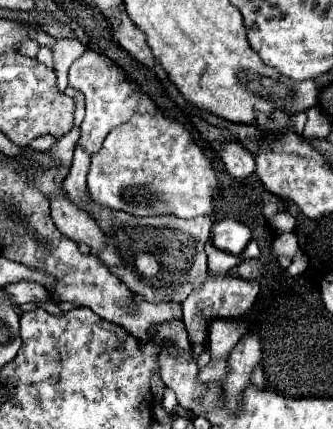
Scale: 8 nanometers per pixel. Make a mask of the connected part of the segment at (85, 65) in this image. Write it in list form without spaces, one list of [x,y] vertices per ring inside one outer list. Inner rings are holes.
[[[88,49],[82,57],[78,57],[72,63],[68,71],[68,85],[86,95],[86,117],[80,125],[78,145],[88,155],[98,153],[98,149],[102,147],[102,141],[106,139],[106,133],[110,133],[110,129],[114,129],[116,125],[122,125],[134,115],[136,103],[138,103],[138,91],[124,75],[118,73],[114,65],[108,65],[106,59],[92,49]]]

